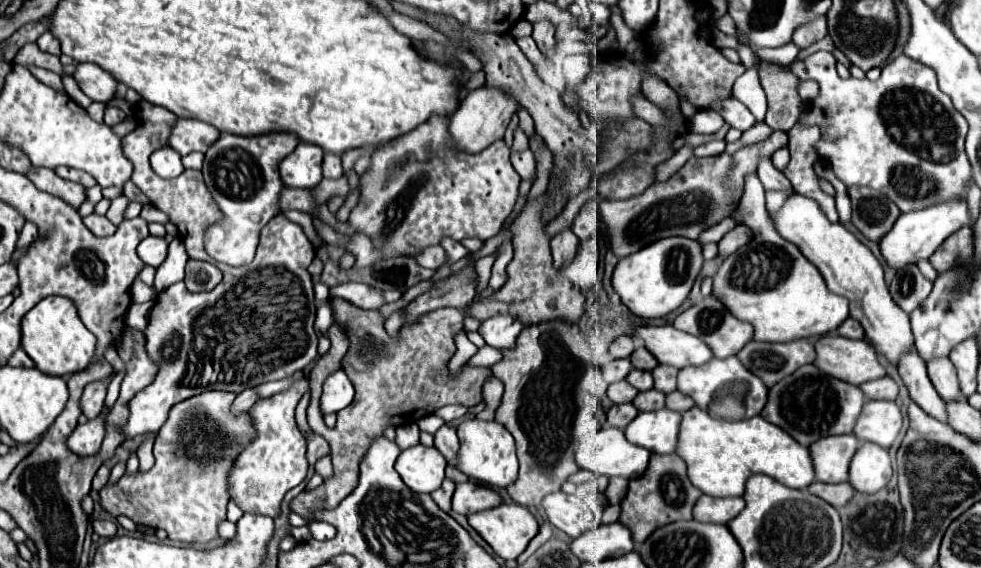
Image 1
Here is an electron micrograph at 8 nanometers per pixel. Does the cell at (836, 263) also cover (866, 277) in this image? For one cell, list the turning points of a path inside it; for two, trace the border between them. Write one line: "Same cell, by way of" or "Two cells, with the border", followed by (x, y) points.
Same cell, by way of (851, 273)

